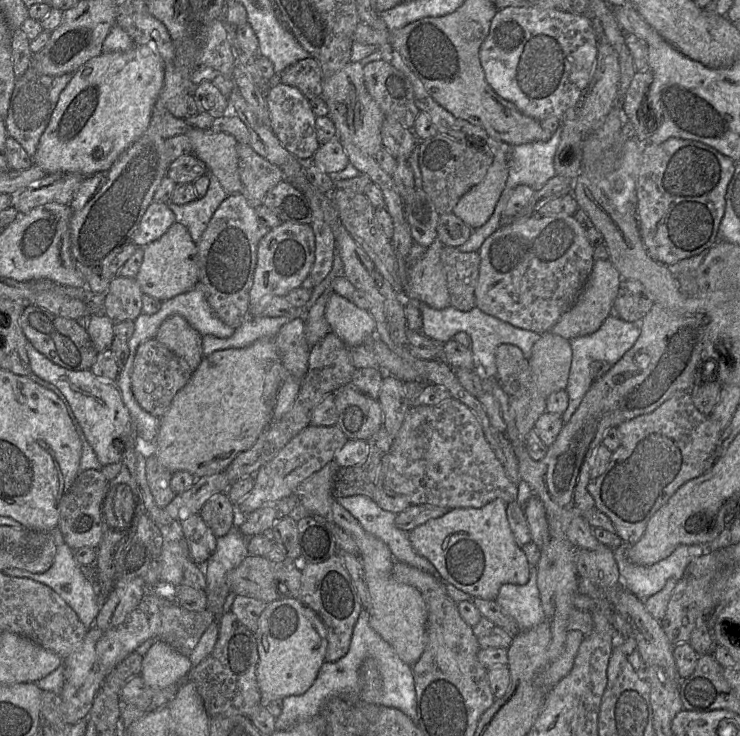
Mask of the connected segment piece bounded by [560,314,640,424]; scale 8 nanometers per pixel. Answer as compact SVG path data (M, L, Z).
M611 314L601 325L601 327L586 336L580 336L570 340L572 348L572 361L569 372L569 379L566 387L566 393L569 397L568 407L562 414L561 419L567 424L577 411L584 396L594 383L591 374L591 364L594 361L605 361L611 365L618 362L623 355L635 344L640 335L640 326L637 322L627 322L621 319L617 314Z

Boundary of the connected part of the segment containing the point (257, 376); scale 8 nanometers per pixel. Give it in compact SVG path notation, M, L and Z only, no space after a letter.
M274 338L258 340L245 348L215 351L203 357L169 409L159 418L158 433L149 449L171 473L187 471L199 478L224 472L232 460L250 449L271 425L278 390L287 375Z

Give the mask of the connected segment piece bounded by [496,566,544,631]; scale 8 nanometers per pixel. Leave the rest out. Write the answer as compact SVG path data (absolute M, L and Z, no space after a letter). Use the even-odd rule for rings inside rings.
M531 566L527 584L504 584L499 590L496 603L516 621L520 631L528 631L539 625L544 619L544 610L536 567Z

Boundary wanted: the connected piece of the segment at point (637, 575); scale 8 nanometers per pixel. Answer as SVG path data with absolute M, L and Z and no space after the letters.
M630 544L614 549L614 558L624 586L639 599L646 600L661 591L669 579L684 577L687 565L709 550L709 545L680 545L667 558L650 566L636 565L628 558Z

